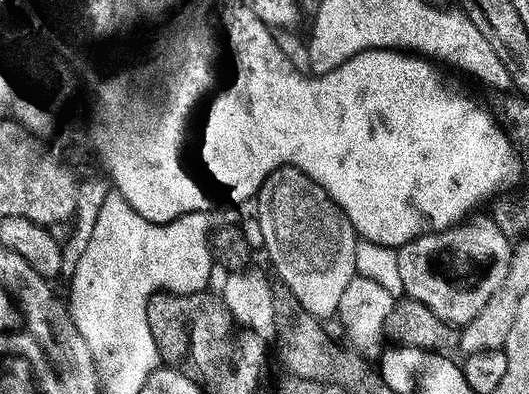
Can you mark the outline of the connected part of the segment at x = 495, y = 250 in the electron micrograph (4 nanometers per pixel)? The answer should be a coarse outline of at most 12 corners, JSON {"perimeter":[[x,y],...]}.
{"perimeter":[[490,216],[396,250],[404,294],[457,328],[504,285]]}

